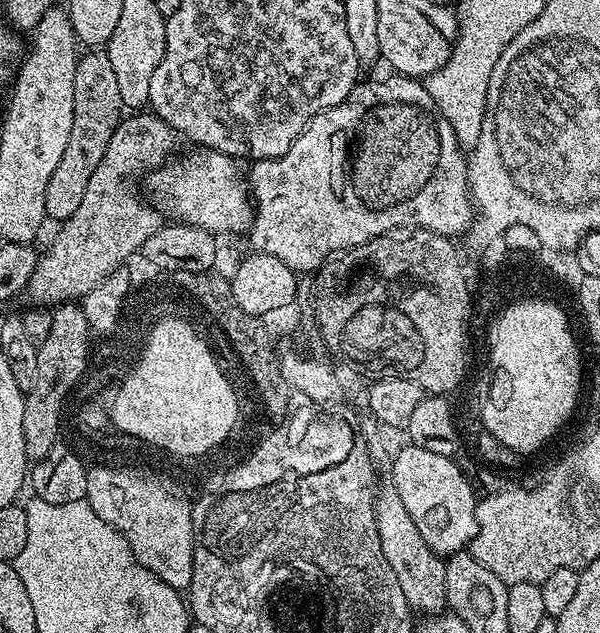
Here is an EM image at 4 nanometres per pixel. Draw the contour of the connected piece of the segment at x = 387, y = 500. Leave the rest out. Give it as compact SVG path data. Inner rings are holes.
M380 485L375 496L375 519L381 552L385 552L385 560L389 560L393 572L397 572L397 584L401 584L401 592L405 592L408 606L418 613L420 610L420 615L430 616L447 606L446 561L435 554L429 544L425 544L417 524L413 524L413 516L409 516L405 504L401 504L401 496L397 496L395 485L386 485Z

